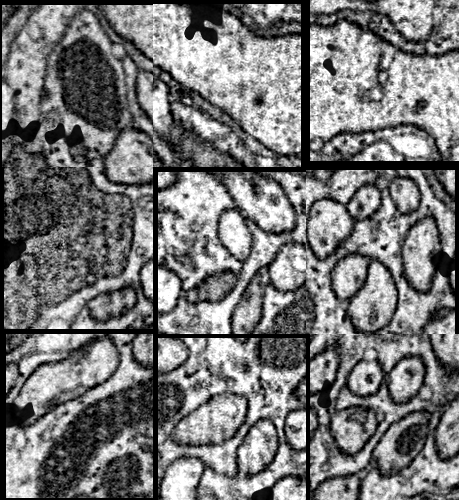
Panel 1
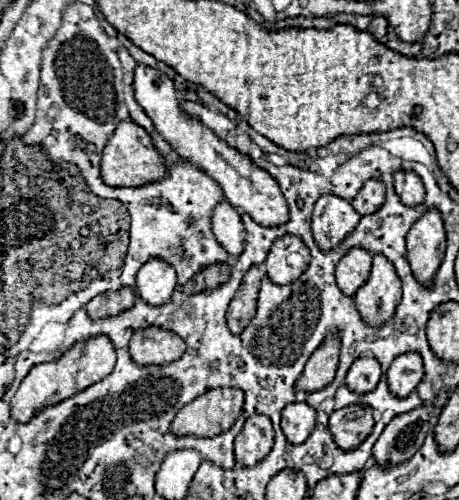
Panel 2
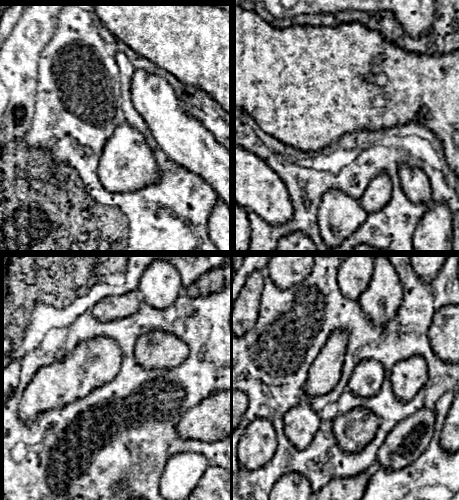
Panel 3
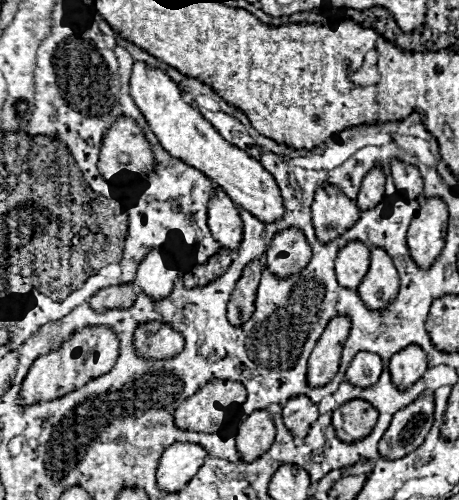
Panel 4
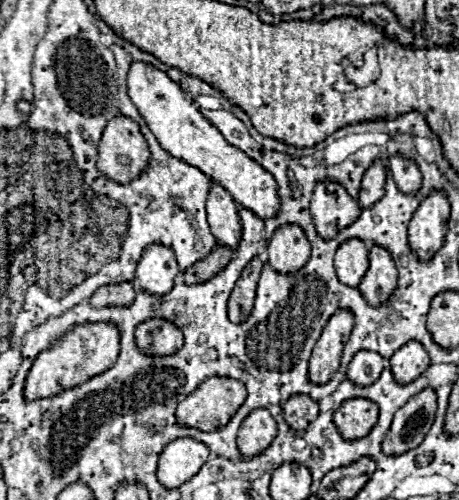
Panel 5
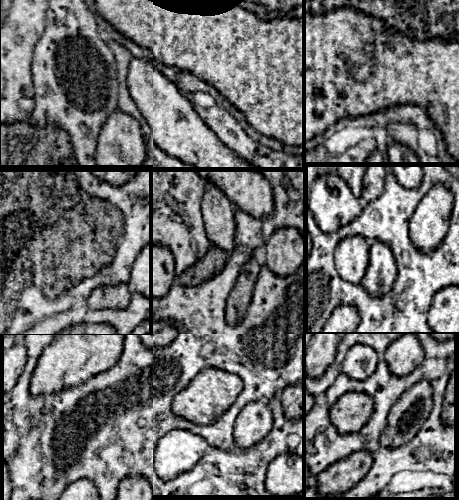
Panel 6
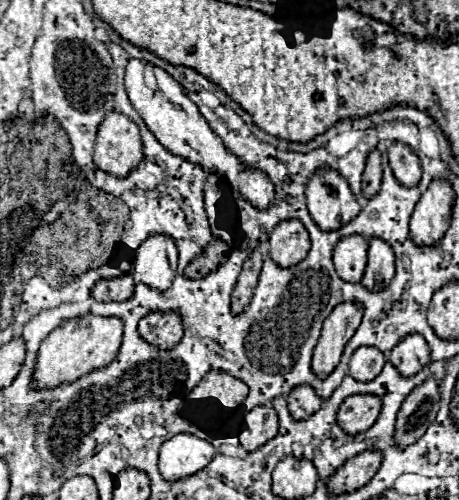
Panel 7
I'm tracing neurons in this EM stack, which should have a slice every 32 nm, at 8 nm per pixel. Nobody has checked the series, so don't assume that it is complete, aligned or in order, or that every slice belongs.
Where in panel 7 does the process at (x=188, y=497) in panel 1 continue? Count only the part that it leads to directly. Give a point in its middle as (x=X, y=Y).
(x=185, y=455)

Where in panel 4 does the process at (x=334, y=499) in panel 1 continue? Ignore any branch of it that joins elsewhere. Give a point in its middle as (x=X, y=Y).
(x=337, y=489)

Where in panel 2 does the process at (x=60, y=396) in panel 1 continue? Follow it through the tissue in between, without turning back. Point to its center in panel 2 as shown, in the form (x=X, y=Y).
(x=87, y=363)

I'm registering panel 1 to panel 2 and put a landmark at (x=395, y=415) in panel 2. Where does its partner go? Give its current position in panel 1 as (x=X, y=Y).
(x=398, y=415)

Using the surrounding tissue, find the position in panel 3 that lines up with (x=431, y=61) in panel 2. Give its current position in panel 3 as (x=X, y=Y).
(x=437, y=61)

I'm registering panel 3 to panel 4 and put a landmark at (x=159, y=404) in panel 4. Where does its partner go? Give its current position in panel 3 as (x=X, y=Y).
(x=163, y=411)

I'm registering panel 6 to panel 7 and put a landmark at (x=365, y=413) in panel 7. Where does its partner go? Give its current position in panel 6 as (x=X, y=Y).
(x=359, y=409)

